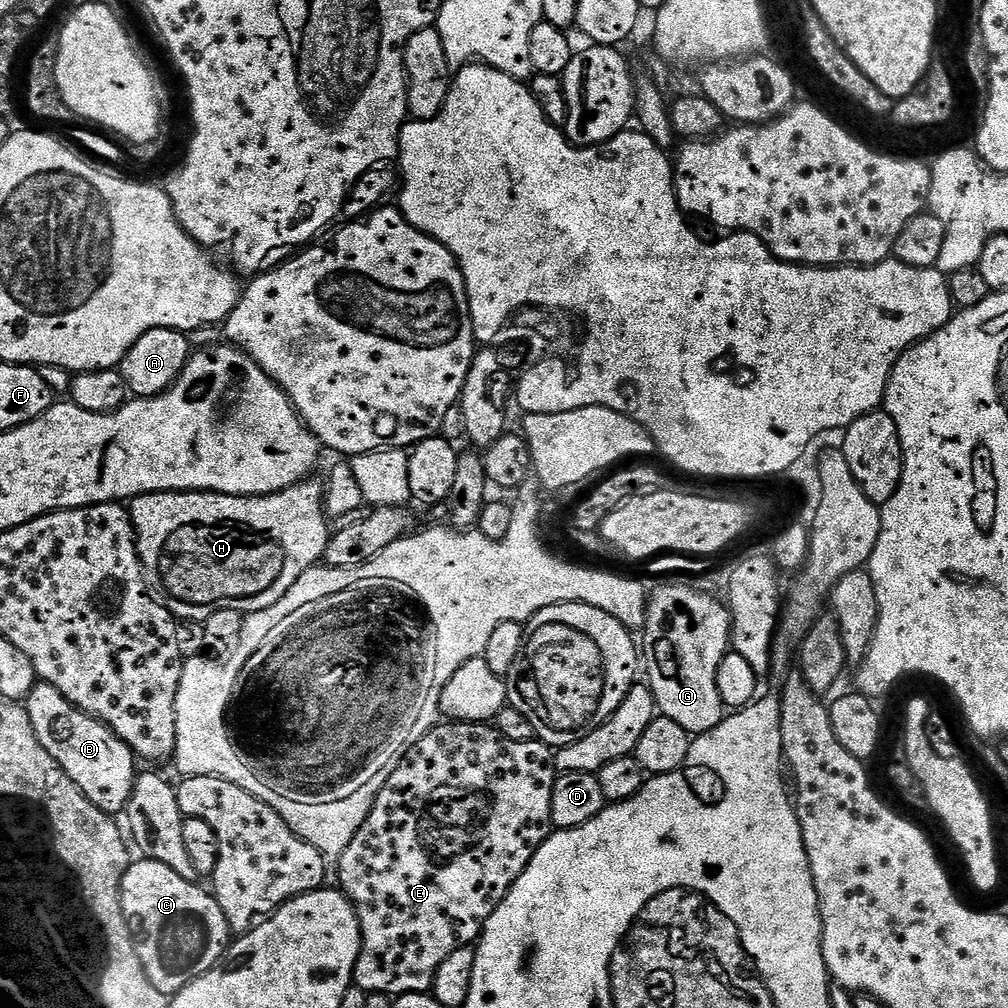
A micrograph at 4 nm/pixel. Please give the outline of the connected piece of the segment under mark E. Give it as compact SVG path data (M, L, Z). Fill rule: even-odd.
M440 722L436 727L431 728L426 735L419 737L415 746L407 752L402 758L402 762L394 770L394 774L390 774L390 778L386 778L386 782L382 786L382 790L374 798L374 806L370 810L370 818L366 818L366 822L362 822L362 830L358 830L358 834L354 834L354 842L350 842L350 846L346 846L346 850L341 854L338 863L335 865L336 872L340 875L339 891L343 892L349 900L352 901L354 910L358 914L358 922L360 923L360 953L358 954L358 962L356 969L352 975L352 982L355 987L360 988L363 992L374 993L380 992L391 998L397 998L402 995L414 995L416 993L431 993L432 983L434 982L434 974L438 974L438 966L442 966L442 962L446 962L446 958L450 958L450 954L454 954L454 950L461 946L471 945L473 942L481 939L485 924L489 923L494 914L494 910L500 907L500 903L508 898L508 892L512 888L512 883L526 870L526 866L534 858L534 854L542 847L549 836L552 835L554 829L552 827L552 815L550 814L550 798L554 794L554 782L557 778L556 762L554 752L547 744L543 744L541 740L527 740L526 742L514 742L514 738L506 738L491 723L483 724L462 724L459 722Z

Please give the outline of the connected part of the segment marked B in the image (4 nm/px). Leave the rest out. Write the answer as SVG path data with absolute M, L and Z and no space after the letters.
M38 682L34 690L30 690L26 707L30 714L30 722L34 726L34 734L38 734L38 742L50 753L50 758L66 770L66 778L98 806L98 810L109 814L123 813L127 809L138 775L138 757L135 752L110 730L101 720L95 720L90 714L78 710L54 686Z

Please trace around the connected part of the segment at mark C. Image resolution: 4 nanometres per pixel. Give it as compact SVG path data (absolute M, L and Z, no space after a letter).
M147 858L137 861L137 864L136 861L129 863L120 883L122 910L136 942L138 958L142 962L142 968L146 970L146 978L154 982L154 990L171 998L225 959L230 943L226 914L222 914L222 906L218 906L211 891L207 887L199 888L201 885L197 881L182 878L182 874L174 874L174 870L170 870L170 866L162 866L162 862Z

